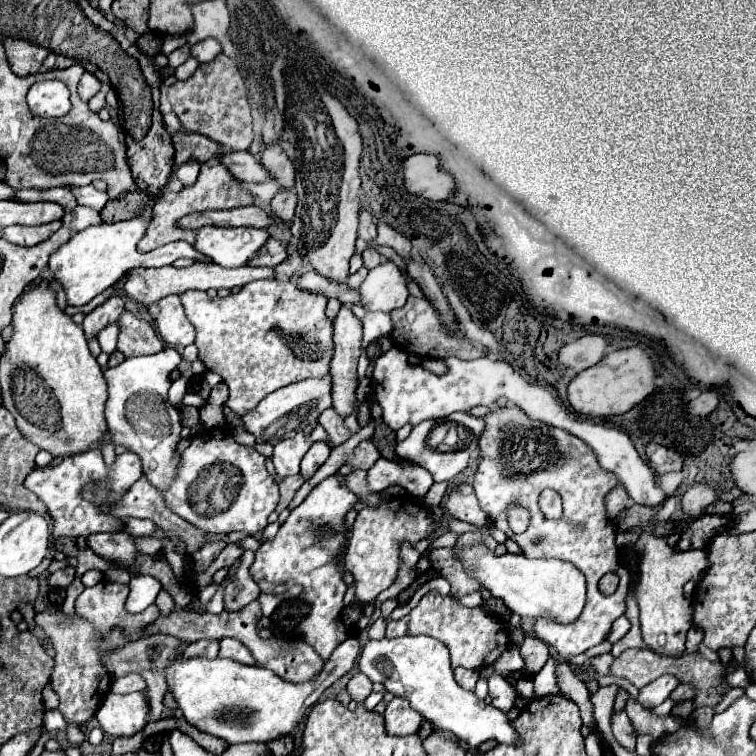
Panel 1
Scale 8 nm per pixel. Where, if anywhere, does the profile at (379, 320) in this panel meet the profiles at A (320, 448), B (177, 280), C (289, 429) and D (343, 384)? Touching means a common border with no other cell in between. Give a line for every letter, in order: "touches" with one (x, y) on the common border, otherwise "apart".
A: apart
B: apart
C: apart
D: touches (360, 321)

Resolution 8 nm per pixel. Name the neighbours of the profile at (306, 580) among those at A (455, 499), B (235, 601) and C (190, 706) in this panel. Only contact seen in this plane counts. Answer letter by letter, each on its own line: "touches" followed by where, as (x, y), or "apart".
A: apart
B: touches (251, 575)
C: touches (337, 647)

